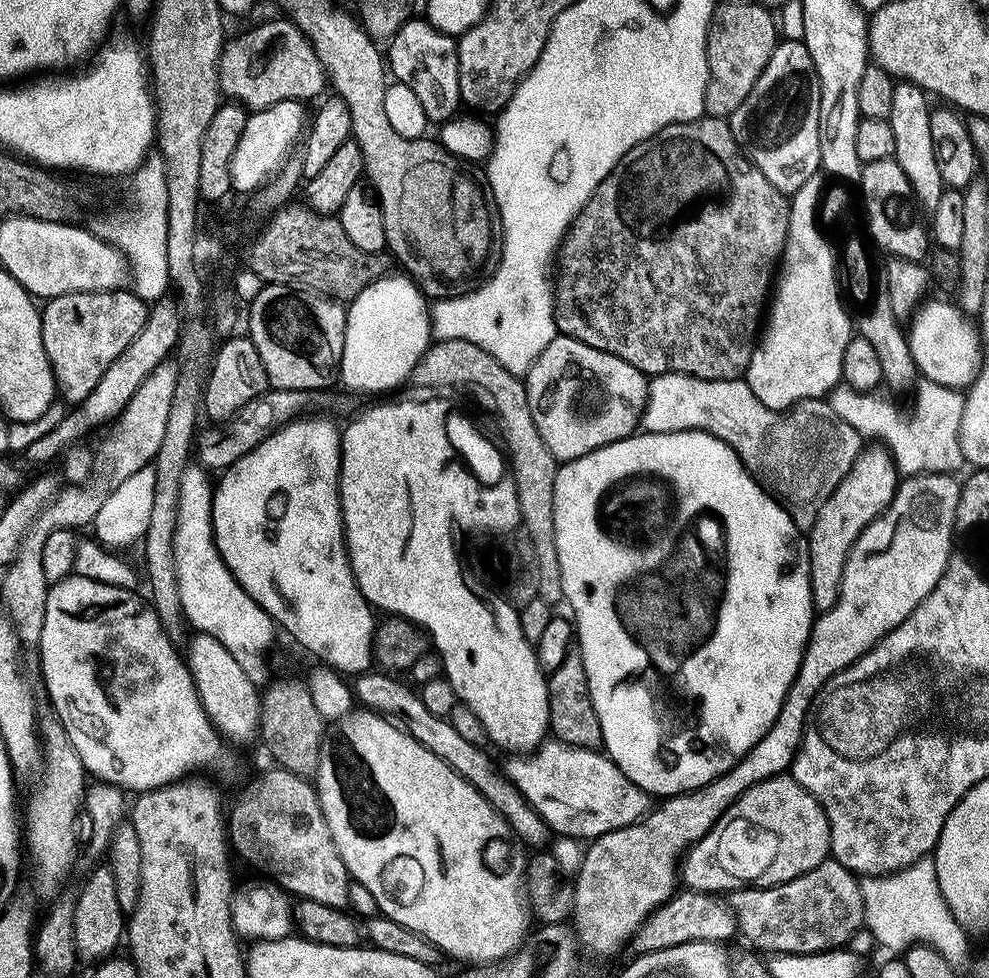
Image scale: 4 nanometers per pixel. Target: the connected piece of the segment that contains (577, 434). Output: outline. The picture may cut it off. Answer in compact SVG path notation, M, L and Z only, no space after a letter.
M557 334L550 342L550 346L546 346L546 350L542 350L542 354L538 354L538 358L531 364L526 375L523 377L522 383L524 393L528 396L528 411L532 413L532 421L542 438L542 442L546 442L550 454L556 457L557 461L563 462L566 460L577 460L594 450L598 450L602 446L613 444L622 438L633 435L641 427L641 417L644 414L648 402L649 381L647 375L639 372L634 366L630 366L622 358L615 357L614 354L610 354L604 350L598 350L592 346L584 345L572 336Z

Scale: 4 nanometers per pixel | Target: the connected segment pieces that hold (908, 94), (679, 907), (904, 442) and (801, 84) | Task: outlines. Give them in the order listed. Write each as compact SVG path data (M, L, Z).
M900 82L893 90L893 112L888 116L888 123L894 130L894 159L902 166L902 174L912 187L911 195L915 203L927 210L935 210L938 198L944 193L944 183L938 174L938 162L934 154L934 142L930 138L929 97L911 82Z
M680 890L671 900L667 900L662 907L644 919L644 923L631 937L630 945L632 944L633 953L643 954L657 952L670 946L682 946L686 942L720 944L736 935L736 920L733 919L727 903L719 895Z
M927 381L922 386L916 394L914 414L900 410L880 392L858 392L843 382L828 394L829 411L840 420L849 422L863 439L877 437L883 440L880 442L895 460L897 471L901 475L957 473L966 462L960 440L965 395L957 389L942 387L932 381Z
M799 39L777 43L754 90L734 110L730 127L736 143L781 194L791 194L821 171L819 152L819 78L807 47Z

